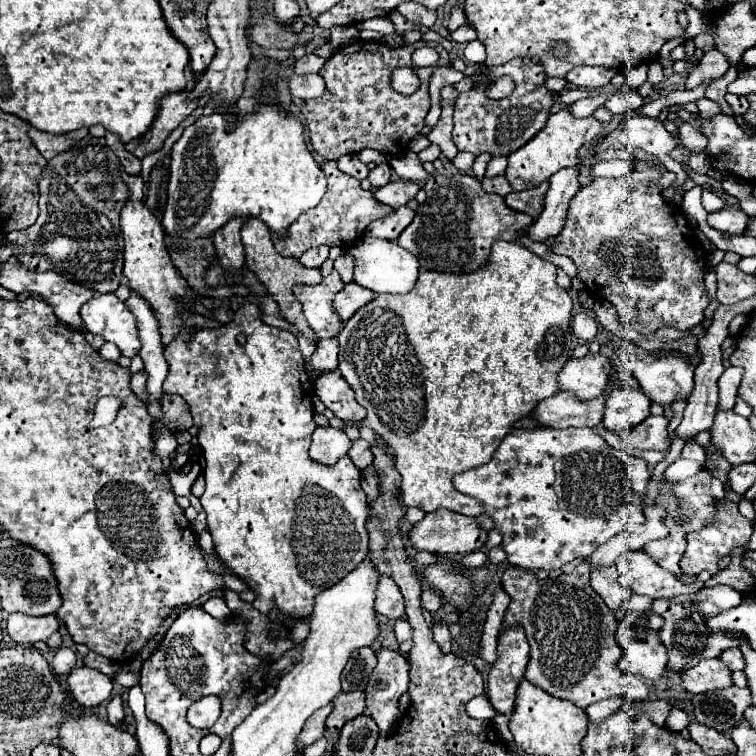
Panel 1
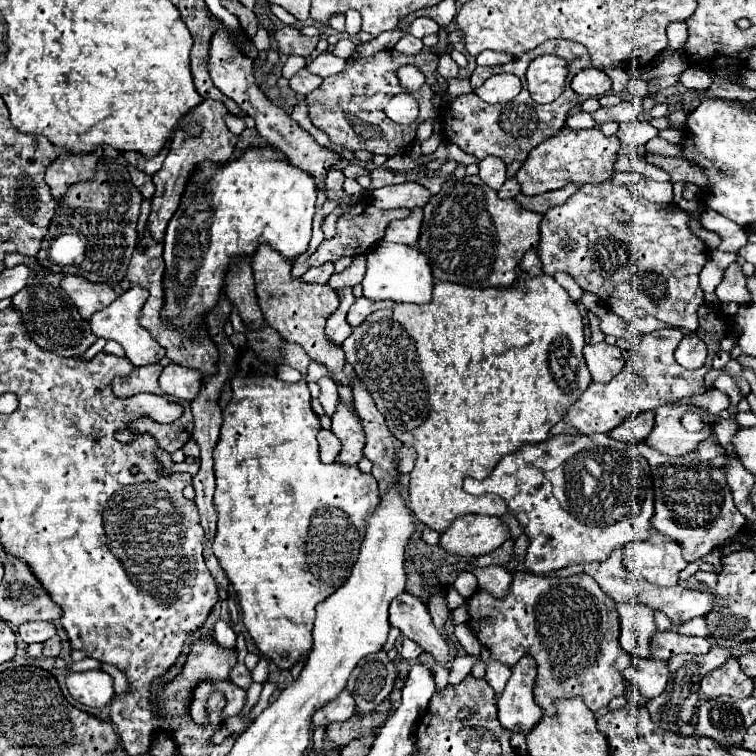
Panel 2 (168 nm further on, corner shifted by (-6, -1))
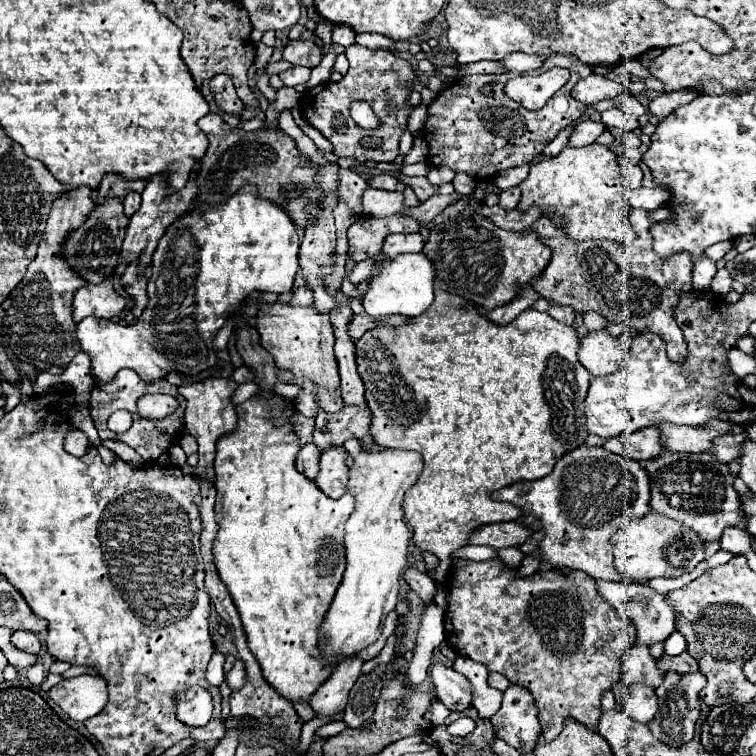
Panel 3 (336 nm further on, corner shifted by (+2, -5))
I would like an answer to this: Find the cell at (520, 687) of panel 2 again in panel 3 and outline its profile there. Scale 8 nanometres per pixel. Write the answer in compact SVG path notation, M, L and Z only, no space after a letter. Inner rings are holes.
M511 685L503 693L503 705L491 717L491 725L497 737L523 755L533 753L539 743L541 727L537 721L537 707L525 687Z

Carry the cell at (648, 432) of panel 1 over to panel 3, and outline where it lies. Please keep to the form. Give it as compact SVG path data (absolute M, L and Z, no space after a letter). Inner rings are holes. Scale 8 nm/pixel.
M713 419L703 427L687 427L687 425L671 425L663 423L659 425L663 435L665 449L673 453L703 453L711 449L711 443L715 437L725 435L731 431L731 423Z

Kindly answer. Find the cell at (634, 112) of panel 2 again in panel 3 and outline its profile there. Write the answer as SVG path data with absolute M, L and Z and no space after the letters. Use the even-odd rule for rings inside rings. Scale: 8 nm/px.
M579 121L569 137L569 147L585 147L591 145L601 133L605 131L603 123L595 123L595 121Z

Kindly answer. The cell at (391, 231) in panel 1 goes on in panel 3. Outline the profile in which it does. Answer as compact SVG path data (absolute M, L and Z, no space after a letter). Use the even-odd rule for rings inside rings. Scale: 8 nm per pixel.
M395 233L385 239L383 253L389 259L393 259L403 253L421 253L423 245L425 245L425 241L423 241L421 233Z

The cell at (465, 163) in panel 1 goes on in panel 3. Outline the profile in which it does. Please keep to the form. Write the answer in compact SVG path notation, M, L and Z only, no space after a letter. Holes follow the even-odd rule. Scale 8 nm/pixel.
M457 173L455 179L453 179L453 187L455 187L455 191L459 191L463 195L469 195L475 189L475 179L471 179L465 173Z

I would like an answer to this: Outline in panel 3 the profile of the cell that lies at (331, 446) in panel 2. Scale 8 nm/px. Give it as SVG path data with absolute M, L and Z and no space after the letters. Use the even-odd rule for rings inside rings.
M313 443L301 447L297 459L295 459L295 467L307 477L307 479L315 479L319 473L319 451Z

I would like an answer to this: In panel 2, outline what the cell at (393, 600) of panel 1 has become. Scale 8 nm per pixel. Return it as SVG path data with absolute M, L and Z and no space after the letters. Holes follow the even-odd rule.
M409 593L397 595L389 605L389 623L393 627L399 627L403 635L421 645L421 649L433 655L433 659L445 663L447 669L451 667L453 659L449 657L447 643L433 627L427 607L417 597Z

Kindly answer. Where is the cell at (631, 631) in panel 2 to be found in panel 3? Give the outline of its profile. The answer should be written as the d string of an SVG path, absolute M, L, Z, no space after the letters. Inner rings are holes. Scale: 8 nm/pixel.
M633 645L629 655L621 658L621 671L623 687L647 683L647 687L657 689L659 683L663 683L663 675L659 673L655 659L649 655L649 649L641 645Z

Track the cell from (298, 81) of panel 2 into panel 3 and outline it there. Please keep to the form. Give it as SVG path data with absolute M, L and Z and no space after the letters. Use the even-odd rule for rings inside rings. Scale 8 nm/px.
M291 67L283 73L279 73L285 87L295 87L299 83L305 83L305 81L309 81L309 75L311 75L311 69L307 69L307 67Z

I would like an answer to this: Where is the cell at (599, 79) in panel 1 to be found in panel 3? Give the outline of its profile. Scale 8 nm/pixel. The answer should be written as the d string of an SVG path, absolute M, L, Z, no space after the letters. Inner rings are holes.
M589 75L571 89L571 97L585 105L593 105L603 99L613 99L619 93L623 93L623 85L601 75Z

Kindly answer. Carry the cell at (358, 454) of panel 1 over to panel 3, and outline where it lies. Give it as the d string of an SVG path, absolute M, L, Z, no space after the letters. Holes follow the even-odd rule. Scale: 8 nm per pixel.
M331 447L321 455L321 467L315 485L331 499L339 499L345 493L347 473L349 473L345 457L347 451L343 447Z

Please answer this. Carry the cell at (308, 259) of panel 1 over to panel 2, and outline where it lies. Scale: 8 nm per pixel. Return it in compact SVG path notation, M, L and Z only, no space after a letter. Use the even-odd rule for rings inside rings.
M327 261L327 263L319 265L319 267L309 267L309 271L301 279L307 281L307 283L327 283L331 273L333 273L333 263Z

